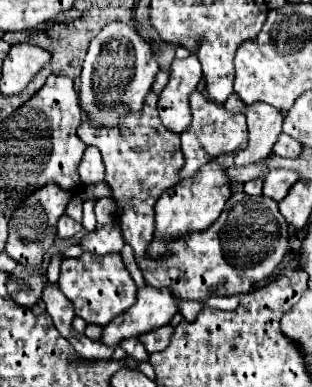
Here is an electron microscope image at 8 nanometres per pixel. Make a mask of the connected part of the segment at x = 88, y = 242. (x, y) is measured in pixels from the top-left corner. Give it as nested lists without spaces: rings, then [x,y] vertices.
[[[116,223],[98,227],[96,231],[88,233],[82,241],[80,241],[84,251],[96,253],[96,255],[106,255],[106,253],[120,253],[124,247],[124,239],[122,239],[122,231]]]

